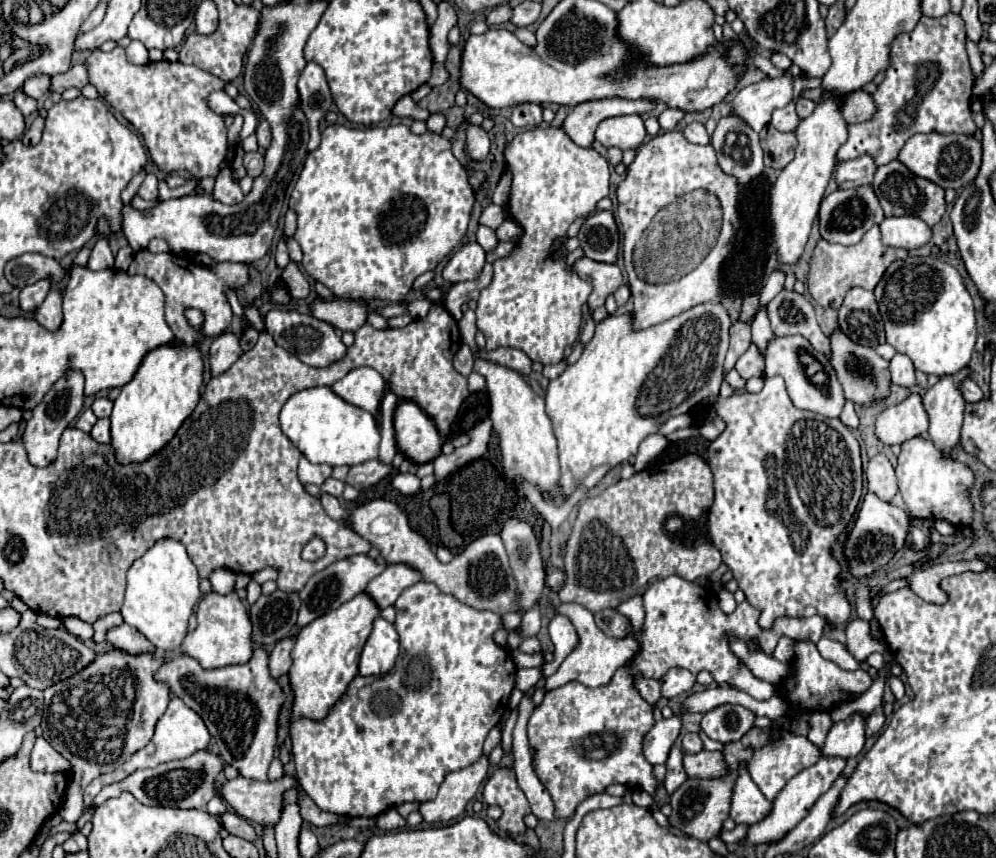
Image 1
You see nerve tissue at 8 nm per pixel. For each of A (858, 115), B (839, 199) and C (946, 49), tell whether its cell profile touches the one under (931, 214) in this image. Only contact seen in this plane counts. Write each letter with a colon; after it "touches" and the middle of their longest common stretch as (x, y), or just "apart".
A: apart
B: touches (878, 200)
C: touches (888, 162)

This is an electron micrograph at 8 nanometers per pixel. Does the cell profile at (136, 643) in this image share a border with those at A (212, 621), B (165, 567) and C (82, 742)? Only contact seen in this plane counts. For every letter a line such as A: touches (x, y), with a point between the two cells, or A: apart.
A: apart
B: touches (141, 633)
C: touches (133, 653)

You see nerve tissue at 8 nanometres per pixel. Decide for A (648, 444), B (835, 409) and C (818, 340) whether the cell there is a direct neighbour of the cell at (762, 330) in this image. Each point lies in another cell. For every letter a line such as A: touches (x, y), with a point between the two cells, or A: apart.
A: apart
B: touches (767, 343)
C: touches (769, 320)

